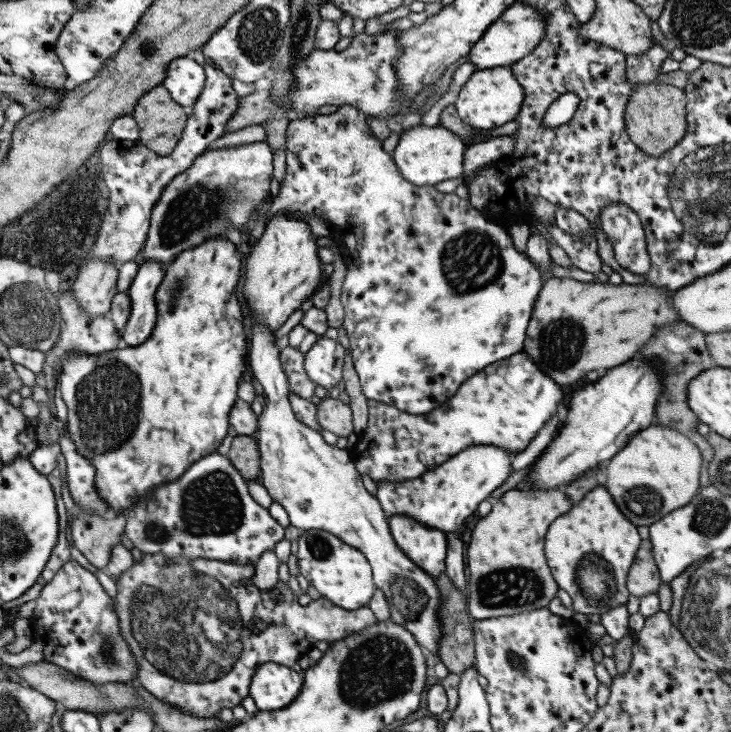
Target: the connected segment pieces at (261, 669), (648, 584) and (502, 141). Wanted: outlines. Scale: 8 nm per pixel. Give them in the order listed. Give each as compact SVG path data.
M266 662L255 668L248 697L261 711L286 707L299 693L302 674L277 663Z
M641 539L639 549L627 574L626 588L629 595L656 594L660 579L657 567L651 557L650 540Z
M511 135L470 143L467 145L465 152L463 152L461 173L463 176L466 176L478 167L505 159L512 153L513 149L513 138L511 138Z

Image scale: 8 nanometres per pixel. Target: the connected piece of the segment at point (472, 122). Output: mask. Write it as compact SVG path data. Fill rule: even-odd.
M485 68L471 74L471 78L465 82L457 97L457 102L453 105L457 116L470 129L483 132L514 120L523 103L523 90L513 78L510 68Z

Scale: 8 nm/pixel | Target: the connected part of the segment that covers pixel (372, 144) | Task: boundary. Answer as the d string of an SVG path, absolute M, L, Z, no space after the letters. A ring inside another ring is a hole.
M343 105L333 114L309 115L303 119L291 118L285 126L285 174L279 183L279 192L271 202L268 212L274 215L280 212L298 211L304 216L310 215L319 221L324 221L326 226L331 227L336 233L353 232L353 236L359 240L359 244L355 244L359 252L353 254L353 258L347 258L347 267L339 297L344 310L342 325L349 339L354 371L358 376L362 393L367 399L389 404L404 413L420 415L437 408L443 400L453 396L453 392L457 390L457 384L461 384L465 378L473 376L487 364L503 360L515 352L521 352L523 336L525 336L533 304L542 287L543 278L541 278L541 272L537 266L513 247L507 230L484 217L477 209L472 208L467 199L461 200L454 192L441 193L433 186L420 187L407 182L397 170L391 155L383 151L381 142L376 140L370 132L365 123L365 117L355 107Z

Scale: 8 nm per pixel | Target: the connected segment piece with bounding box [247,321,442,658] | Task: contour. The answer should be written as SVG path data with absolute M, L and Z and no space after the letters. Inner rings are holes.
M251 321L249 330L251 330L251 338L249 338L251 349L247 357L248 367L252 370L253 378L261 384L263 398L266 399L265 407L257 416L257 428L254 433L260 454L261 481L259 482L272 500L284 508L291 526L295 526L300 531L319 529L330 532L344 544L361 552L369 564L373 585L385 595L390 615L389 620L406 628L424 653L431 652L438 658L438 640L441 638L442 628L437 622L440 593L435 586L434 578L427 576L421 568L417 568L407 556L403 555L401 549L397 548L395 541L391 538L386 514L378 500L367 493L363 487L360 474L356 472L348 451L325 443L319 432L311 430L294 417L288 399L286 374L279 360L280 346L273 342L273 332L264 327L264 324L253 321Z

